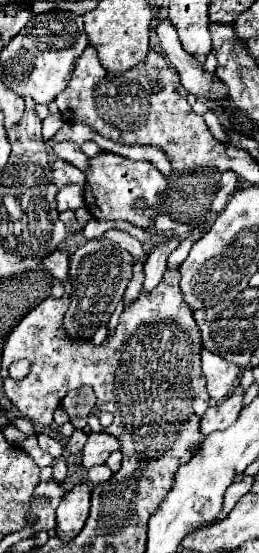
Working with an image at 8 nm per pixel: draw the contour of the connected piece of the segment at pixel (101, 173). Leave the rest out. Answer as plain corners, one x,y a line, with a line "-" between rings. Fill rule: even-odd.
101,153
91,157
85,185
85,205
93,217
103,221
123,219
147,229
161,213
159,203
167,189
167,177
153,167
151,161
129,161
115,153

